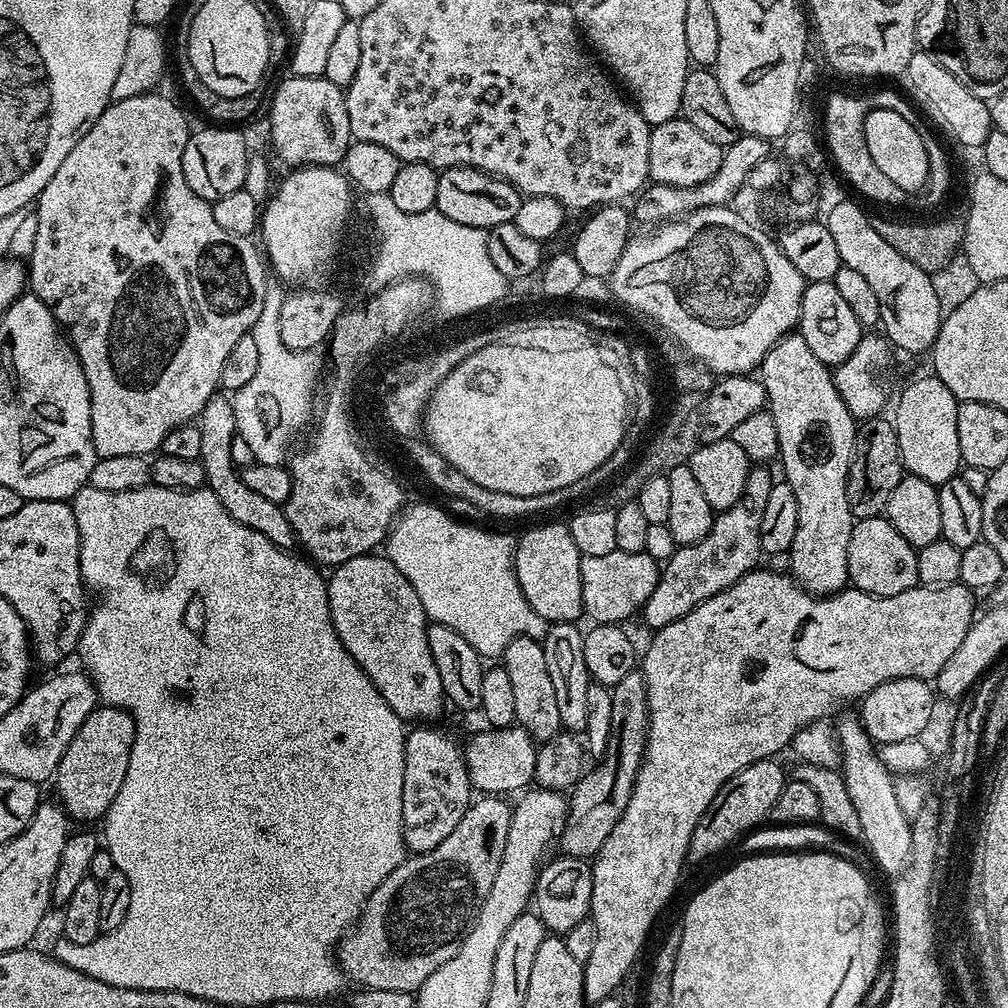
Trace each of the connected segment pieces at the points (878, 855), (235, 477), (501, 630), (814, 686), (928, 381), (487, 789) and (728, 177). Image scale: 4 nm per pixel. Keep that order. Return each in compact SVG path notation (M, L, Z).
M859 715L844 716L835 721L836 741L840 743L842 775L854 810L858 810L860 836L868 843L872 856L891 874L899 873L908 862L910 854L910 818L898 806L898 794L893 773L881 762L877 745L866 734Z
M224 394L212 396L210 402L206 402L206 406L200 411L198 427L202 436L199 462L206 470L206 486L216 495L218 502L222 502L226 514L230 514L234 522L242 522L250 526L250 530L258 530L258 534L262 534L262 538L270 538L274 546L291 549L296 544L296 535L292 532L283 507L269 502L267 498L261 498L255 490L250 490L250 486L242 482L241 469L232 461L232 440L238 434L233 401Z
M416 504L413 508L408 506L401 511L396 523L392 526L391 532L388 534L387 540L392 543L392 552L387 557L391 560L404 560L404 565L400 568L404 571L405 576L418 582L418 591L421 597L440 596L441 610L444 612L452 612L452 617L450 617L451 623L458 630L458 634L462 634L462 638L466 638L466 642L470 642L470 646L474 646L474 650L481 658L488 658L488 656L496 656L496 658L503 657L506 646L510 646L510 642L519 636L543 641L544 635L548 633L550 627L549 621L544 620L542 614L537 614L534 611L534 606L530 606L526 602L526 598L518 586L513 537L499 536L496 532L487 532L484 528L475 528L472 524L463 524L462 521L455 520L452 516L447 516L442 509L435 508L432 504Z
M753 570L745 574L734 586L714 594L714 598L706 598L690 614L678 618L678 622L670 622L670 626L659 629L656 636L648 644L648 649L642 652L642 671L646 682L646 694L648 695L648 741L644 751L644 761L636 775L634 790L630 794L630 802L626 802L626 810L622 818L618 818L618 826L610 830L610 838L602 842L597 850L592 866L592 910L590 919L596 931L596 941L590 953L588 961L584 966L584 999L589 1005L602 1002L602 998L613 995L616 987L624 980L624 975L632 968L632 963L640 956L644 943L648 940L648 931L652 923L660 916L660 911L668 904L668 899L676 892L676 883L680 880L680 871L684 868L684 859L689 859L690 838L698 826L700 819L706 815L708 808L714 802L718 790L734 774L746 770L759 760L775 757L775 752L780 752L789 747L794 738L803 728L809 728L814 722L831 717L835 708L843 704L859 702L864 699L874 686L882 686L882 682L890 682L894 678L918 678L919 680L931 681L940 675L942 666L954 658L954 650L962 646L962 638L970 630L978 609L972 601L973 589L967 588L965 584L955 583L941 588L929 588L917 586L910 590L902 590L902 594L893 596L871 596L862 590L851 586L845 587L842 592L834 592L830 596L817 596L804 589L801 584L796 583L791 575L784 572L773 572L771 570Z
M927 375L905 386L896 404L894 423L905 473L926 478L926 482L939 486L957 475L962 467L958 446L958 401L938 377Z
M519 726L483 731L474 733L468 744L466 740L463 745L466 770L470 774L473 789L480 794L519 793L527 789L536 778L537 741Z
M742 134L732 145L724 149L722 166L718 166L718 174L714 174L714 178L710 178L709 181L702 182L702 186L675 188L674 186L652 184L645 187L642 195L635 201L635 203L637 202L636 212L634 208L635 219L639 223L641 220L642 223L648 224L644 226L655 226L670 220L678 220L681 216L690 214L699 208L709 208L710 206L718 206L719 204L727 205L735 198L736 191L740 187L743 189L747 185L750 178L750 170L754 170L754 165L757 162L762 162L762 158L766 158L769 154L769 141L757 136Z

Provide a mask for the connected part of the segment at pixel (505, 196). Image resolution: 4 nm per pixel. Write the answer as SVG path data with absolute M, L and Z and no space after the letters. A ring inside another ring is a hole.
M454 166L440 172L438 178L438 198L436 208L446 218L454 222L462 222L462 226L474 226L485 230L499 224L510 224L515 221L522 193L511 184L497 180L495 176L488 176L476 168Z

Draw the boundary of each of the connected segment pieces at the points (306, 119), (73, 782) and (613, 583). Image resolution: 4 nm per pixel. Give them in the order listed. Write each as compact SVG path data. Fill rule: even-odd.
M285 76L272 96L271 151L276 151L288 166L317 164L331 168L339 165L348 145L353 143L345 89L334 86L325 76Z
M98 706L78 726L78 734L66 746L66 754L62 754L54 777L55 799L73 821L99 821L108 812L110 802L118 798L118 790L122 790L126 778L126 766L130 766L135 733L132 715L111 706Z
M619 550L610 554L602 554L602 558L585 556L580 561L582 570L582 602L589 621L598 624L620 624L628 620L632 615L639 613L643 609L644 603L654 594L654 590L660 581L661 565L654 558L650 558L648 553L642 552L621 552Z

